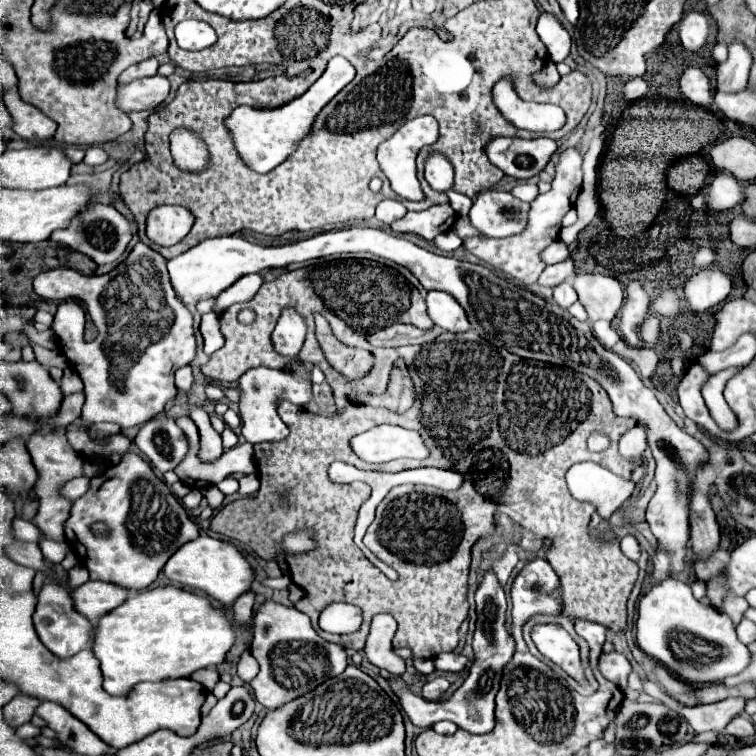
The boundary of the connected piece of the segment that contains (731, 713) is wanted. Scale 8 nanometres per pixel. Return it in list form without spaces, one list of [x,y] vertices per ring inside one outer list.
[[[726,698],[704,706],[692,706],[692,708],[680,706],[680,712],[696,732],[706,732],[706,730],[722,732],[736,714],[744,712],[744,704],[746,704],[744,698]]]

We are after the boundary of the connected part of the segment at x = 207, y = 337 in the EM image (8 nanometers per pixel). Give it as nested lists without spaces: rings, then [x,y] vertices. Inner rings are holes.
[[[208,312],[201,317],[200,332],[204,341],[204,352],[210,356],[224,344],[224,336],[220,332],[220,317],[216,312]]]

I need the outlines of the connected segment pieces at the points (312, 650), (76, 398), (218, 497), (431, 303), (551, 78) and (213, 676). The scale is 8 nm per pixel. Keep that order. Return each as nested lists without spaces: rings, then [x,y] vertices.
[[[266,600],[256,610],[252,656],[258,660],[260,672],[250,686],[254,690],[254,698],[268,710],[312,690],[330,676],[342,674],[348,666],[348,656],[342,646],[322,642],[306,614],[298,612],[294,606],[276,604],[274,600]]]
[[[78,392],[78,394],[70,394],[62,400],[62,406],[60,406],[60,412],[58,416],[54,418],[56,424],[60,426],[68,426],[76,420],[80,420],[80,412],[82,412],[82,404],[84,404],[84,394]]]
[[[208,486],[208,488],[204,488],[204,490],[202,490],[202,496],[208,500],[208,506],[210,506],[212,510],[220,508],[222,502],[224,502],[224,494],[222,494],[216,486]]]
[[[432,290],[426,296],[428,304],[428,316],[436,326],[440,326],[446,332],[466,332],[470,328],[470,322],[462,310],[462,306],[446,292]]]
[[[550,62],[540,74],[536,74],[534,76],[542,86],[552,86],[552,84],[556,84],[558,80],[560,80],[560,74],[558,74],[558,70],[556,70],[556,64],[554,62]]]
[[[198,670],[196,674],[192,674],[192,678],[194,680],[198,680],[200,684],[204,684],[206,686],[206,690],[212,690],[214,688],[214,684],[218,682],[218,672],[216,670]]]

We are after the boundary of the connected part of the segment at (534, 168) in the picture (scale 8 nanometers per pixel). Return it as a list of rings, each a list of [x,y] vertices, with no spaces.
[[[494,138],[486,146],[486,154],[494,166],[506,176],[528,180],[538,176],[556,152],[556,142],[550,138]]]

